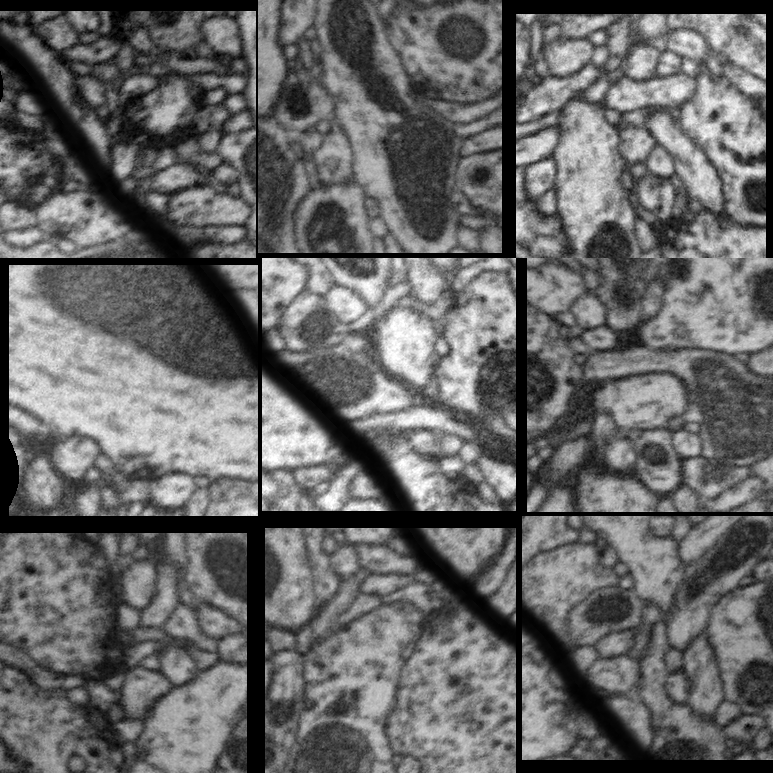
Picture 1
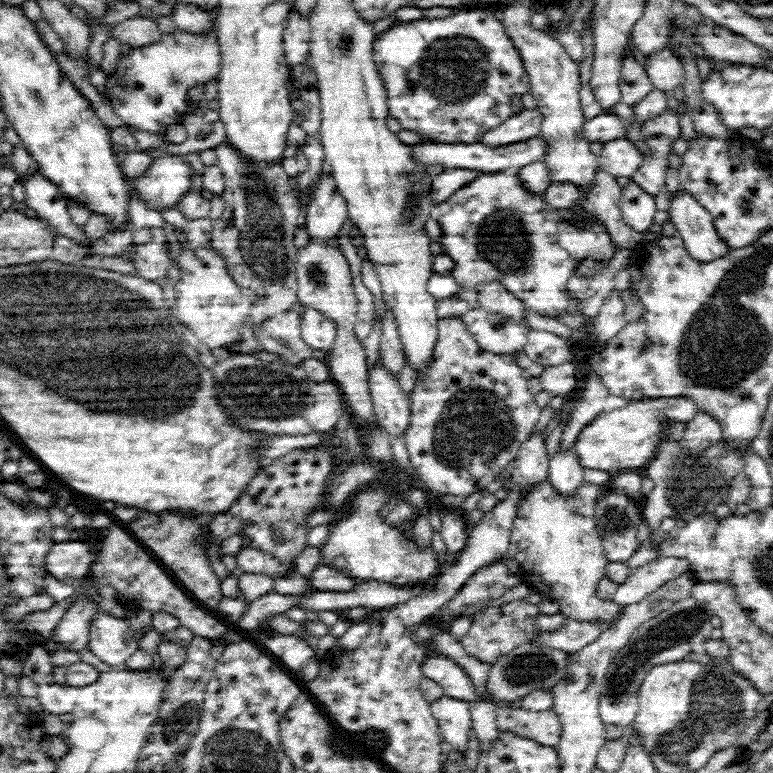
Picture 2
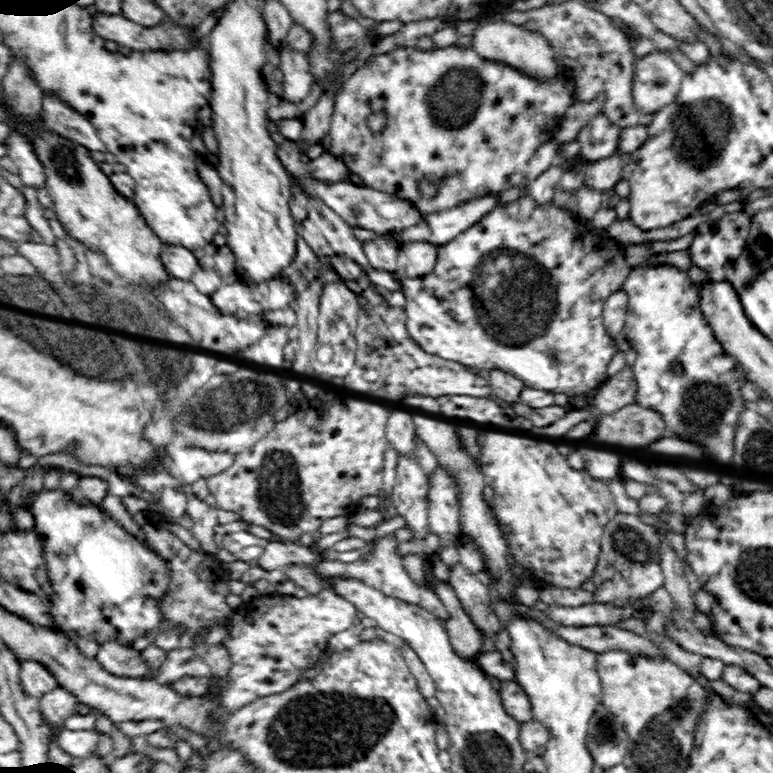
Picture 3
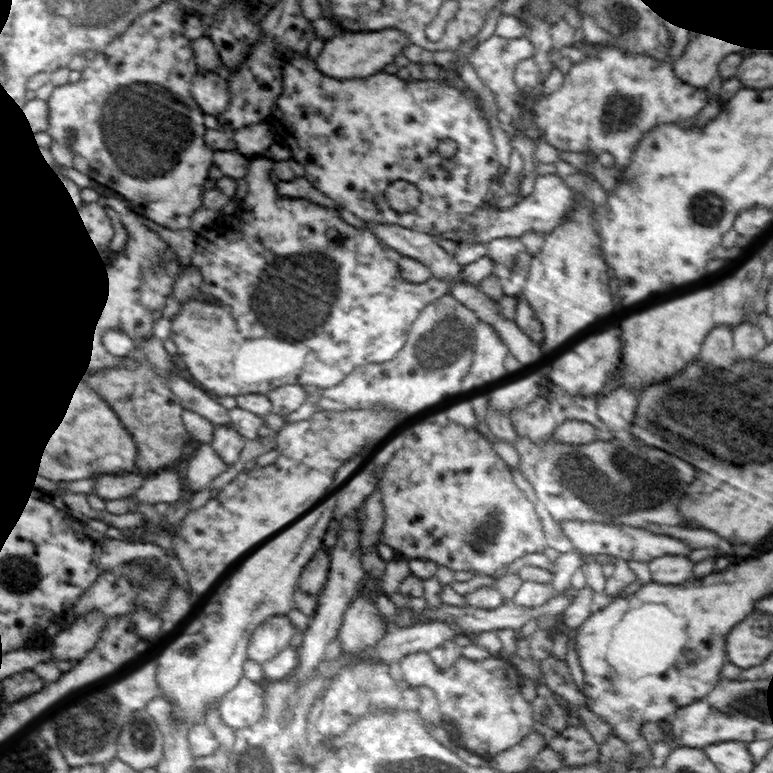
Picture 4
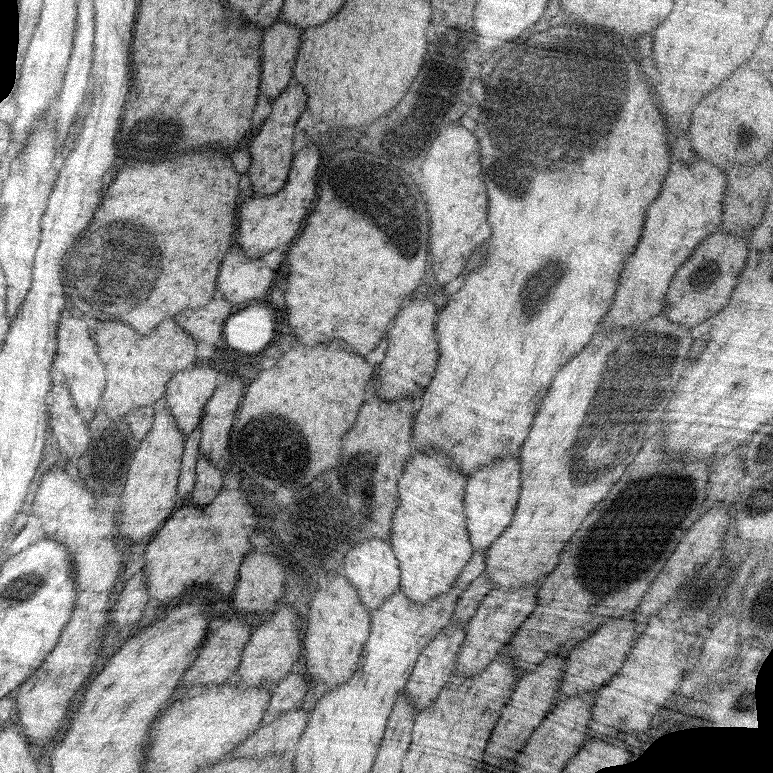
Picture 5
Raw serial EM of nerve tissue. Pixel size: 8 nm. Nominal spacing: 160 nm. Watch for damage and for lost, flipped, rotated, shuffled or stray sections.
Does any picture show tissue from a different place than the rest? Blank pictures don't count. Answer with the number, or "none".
5

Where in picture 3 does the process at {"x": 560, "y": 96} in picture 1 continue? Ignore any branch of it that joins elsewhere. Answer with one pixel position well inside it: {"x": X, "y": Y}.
{"x": 439, "y": 229}

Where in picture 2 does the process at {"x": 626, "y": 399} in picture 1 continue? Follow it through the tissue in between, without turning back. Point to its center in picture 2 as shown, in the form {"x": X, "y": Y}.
{"x": 623, "y": 441}

